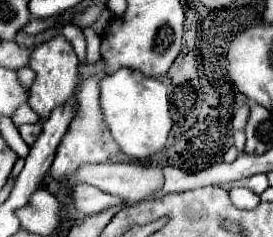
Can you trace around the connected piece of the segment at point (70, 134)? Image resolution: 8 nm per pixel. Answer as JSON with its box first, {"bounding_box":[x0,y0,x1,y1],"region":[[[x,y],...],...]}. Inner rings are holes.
{"bounding_box":[51,77,109,179],"region":[[[87,77],[83,79],[81,91],[79,91],[79,111],[75,119],[71,121],[61,145],[57,147],[55,153],[55,163],[51,165],[51,173],[55,179],[65,179],[71,177],[83,163],[105,163],[109,159],[109,153],[103,147],[107,127],[101,117],[101,107],[99,107],[99,87],[97,87],[97,77]]]}

